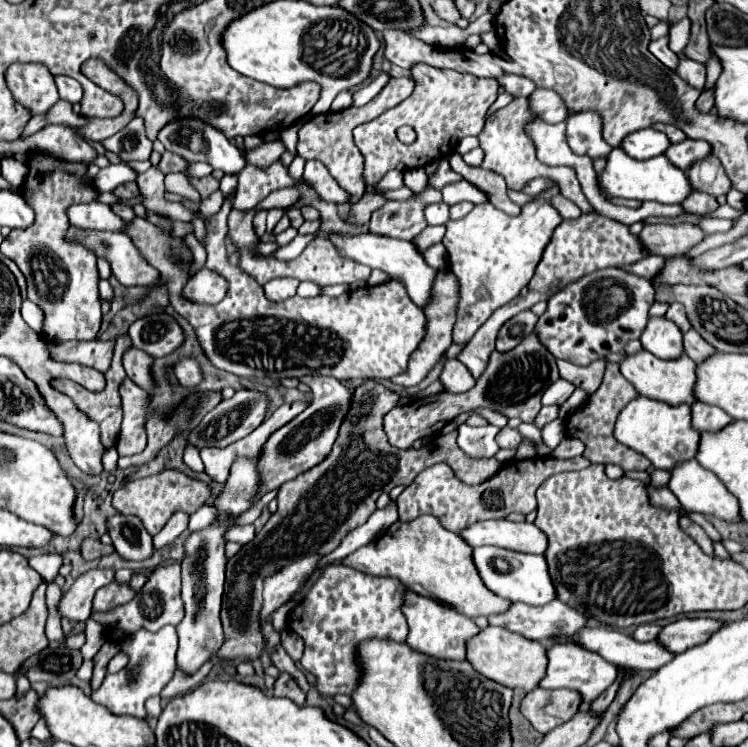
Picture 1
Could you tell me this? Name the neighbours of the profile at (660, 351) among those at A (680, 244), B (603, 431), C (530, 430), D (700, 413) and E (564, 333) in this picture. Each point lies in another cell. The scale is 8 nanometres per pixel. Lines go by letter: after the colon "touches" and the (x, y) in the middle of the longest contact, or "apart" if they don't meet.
A: apart
B: apart
C: apart
D: apart
E: touches (644, 327)

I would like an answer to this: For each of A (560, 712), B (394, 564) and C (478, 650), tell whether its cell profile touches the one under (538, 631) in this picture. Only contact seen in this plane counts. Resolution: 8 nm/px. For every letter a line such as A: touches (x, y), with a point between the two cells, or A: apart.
A: apart
B: touches (499, 612)
C: touches (517, 633)

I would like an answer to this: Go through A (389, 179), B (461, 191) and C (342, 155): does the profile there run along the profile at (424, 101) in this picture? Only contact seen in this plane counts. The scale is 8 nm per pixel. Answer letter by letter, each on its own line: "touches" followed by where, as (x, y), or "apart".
A: touches (386, 173)
B: apart
C: touches (369, 121)

